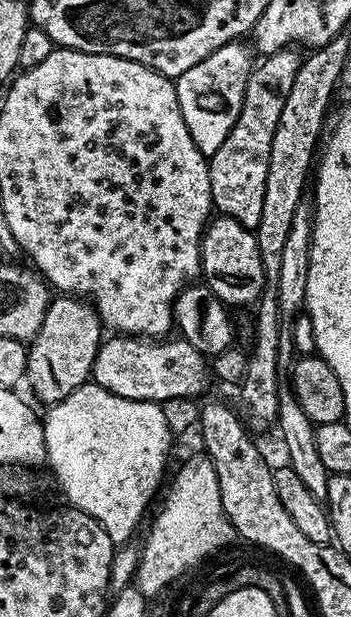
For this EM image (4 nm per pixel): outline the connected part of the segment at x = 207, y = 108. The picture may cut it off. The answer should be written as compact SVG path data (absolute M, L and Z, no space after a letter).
M244 42L223 44L219 49L215 49L215 53L199 61L199 65L191 65L187 73L176 76L175 79L183 121L191 133L191 141L195 141L199 153L206 157L213 155L215 149L219 149L219 145L227 141L227 133L231 133L239 117L239 109L243 109L243 93L247 89L247 81L254 69L255 59L250 48L245 48L241 43Z

